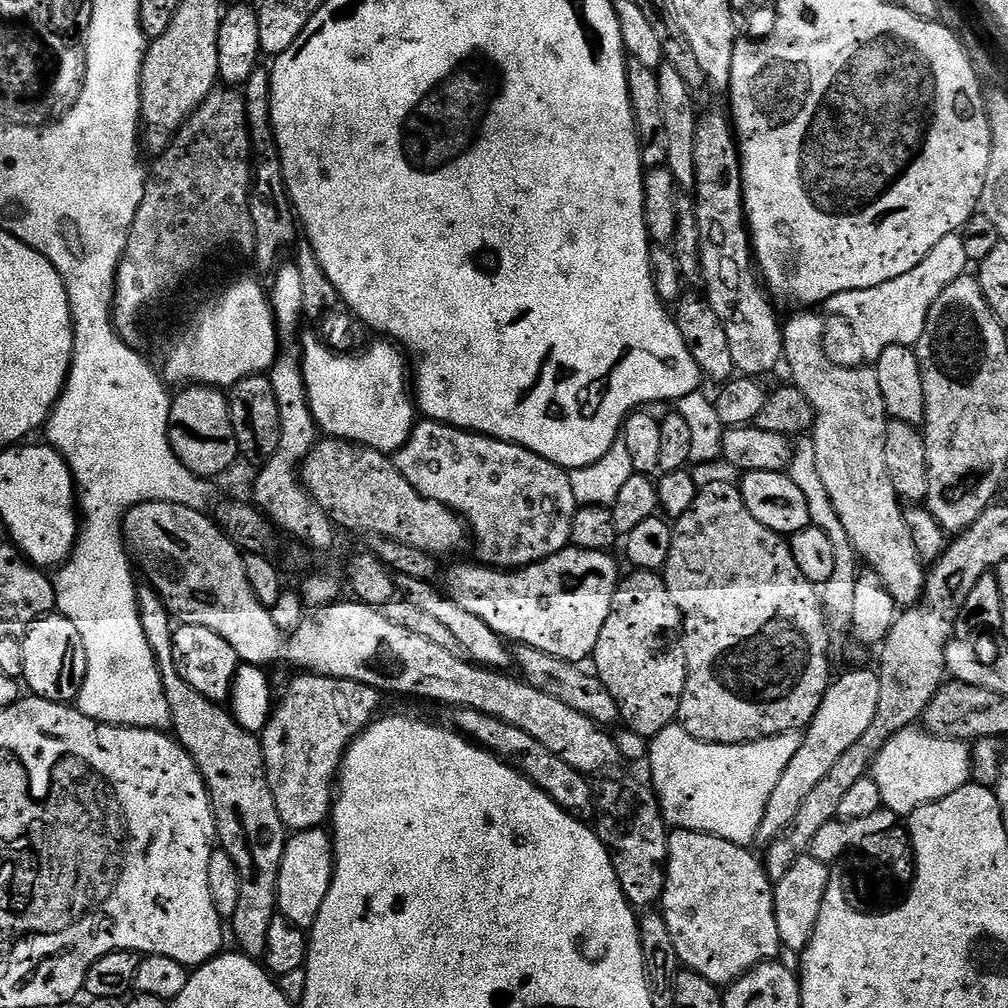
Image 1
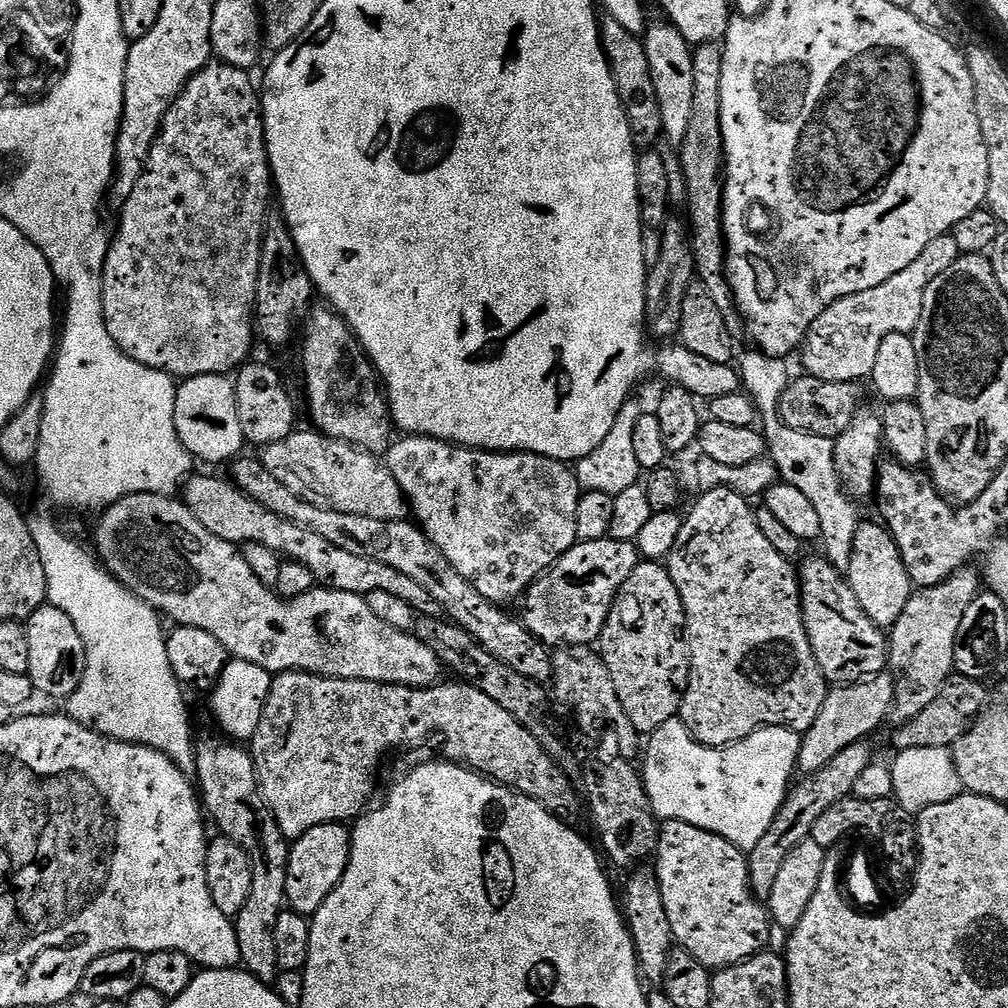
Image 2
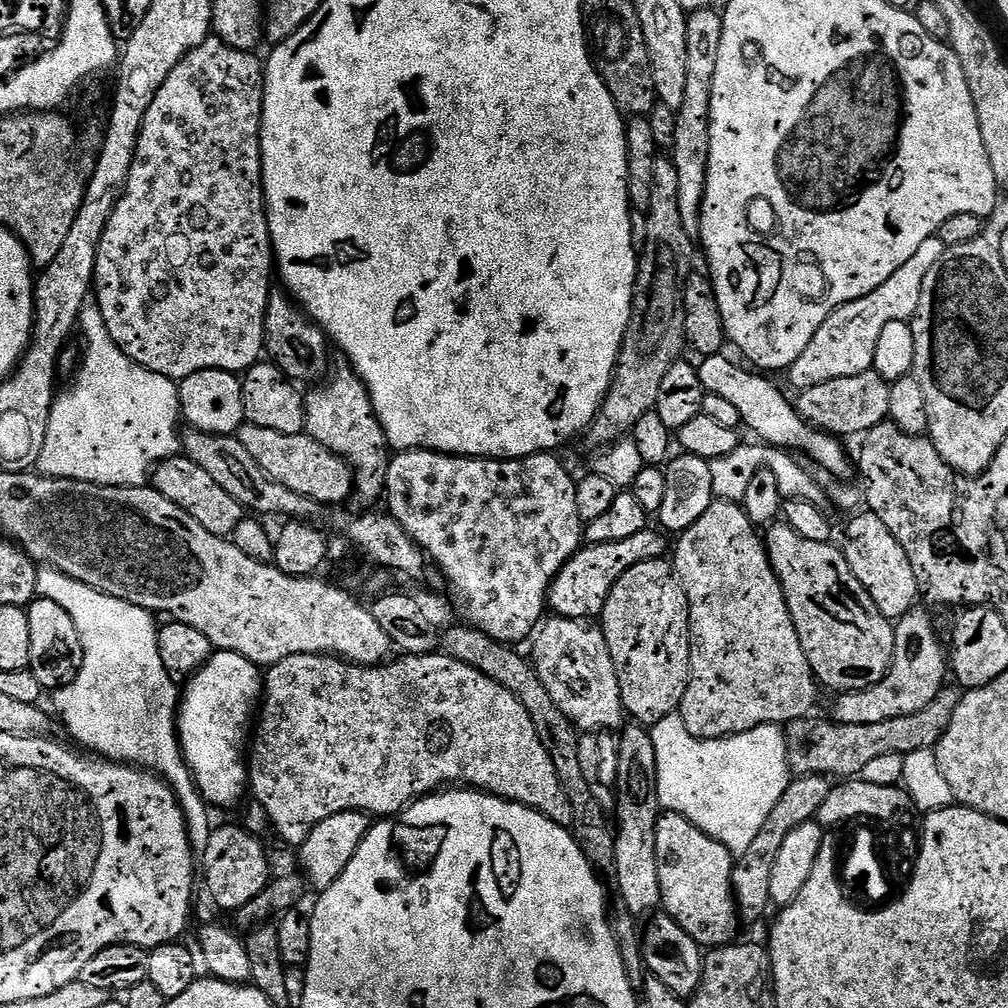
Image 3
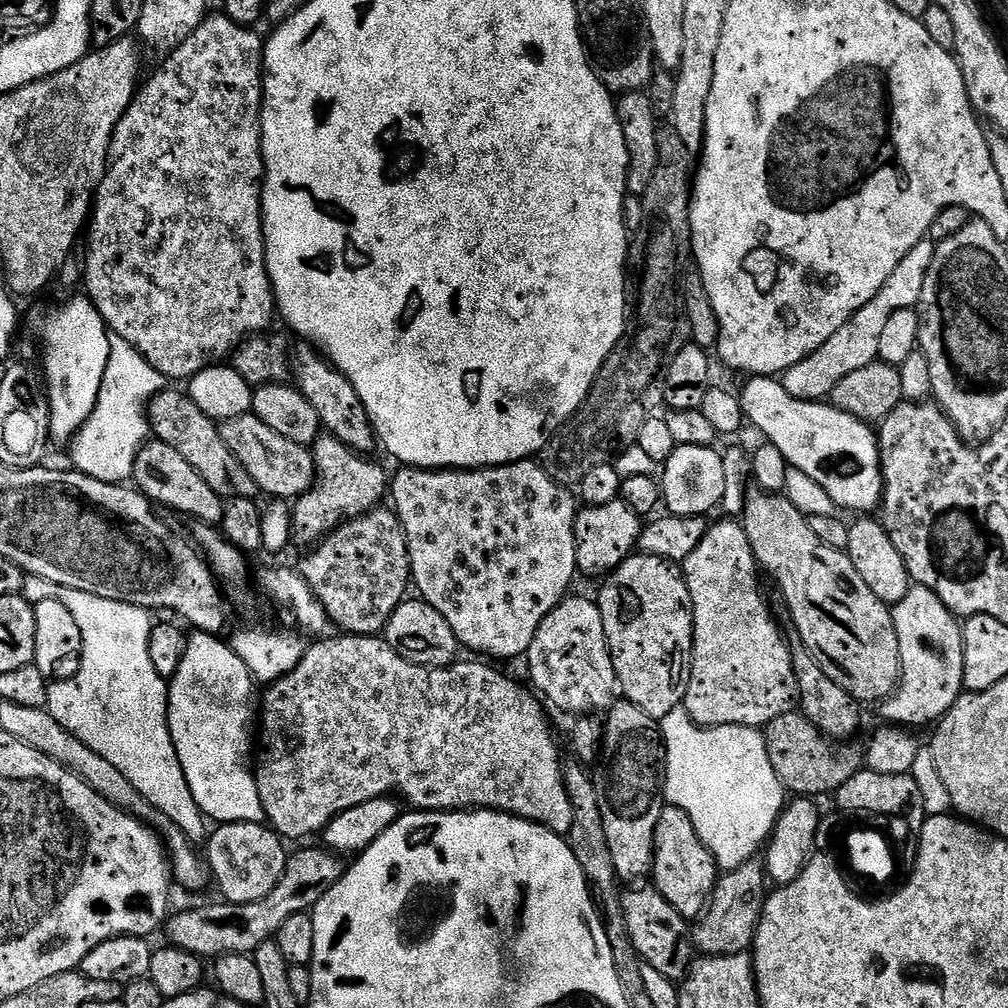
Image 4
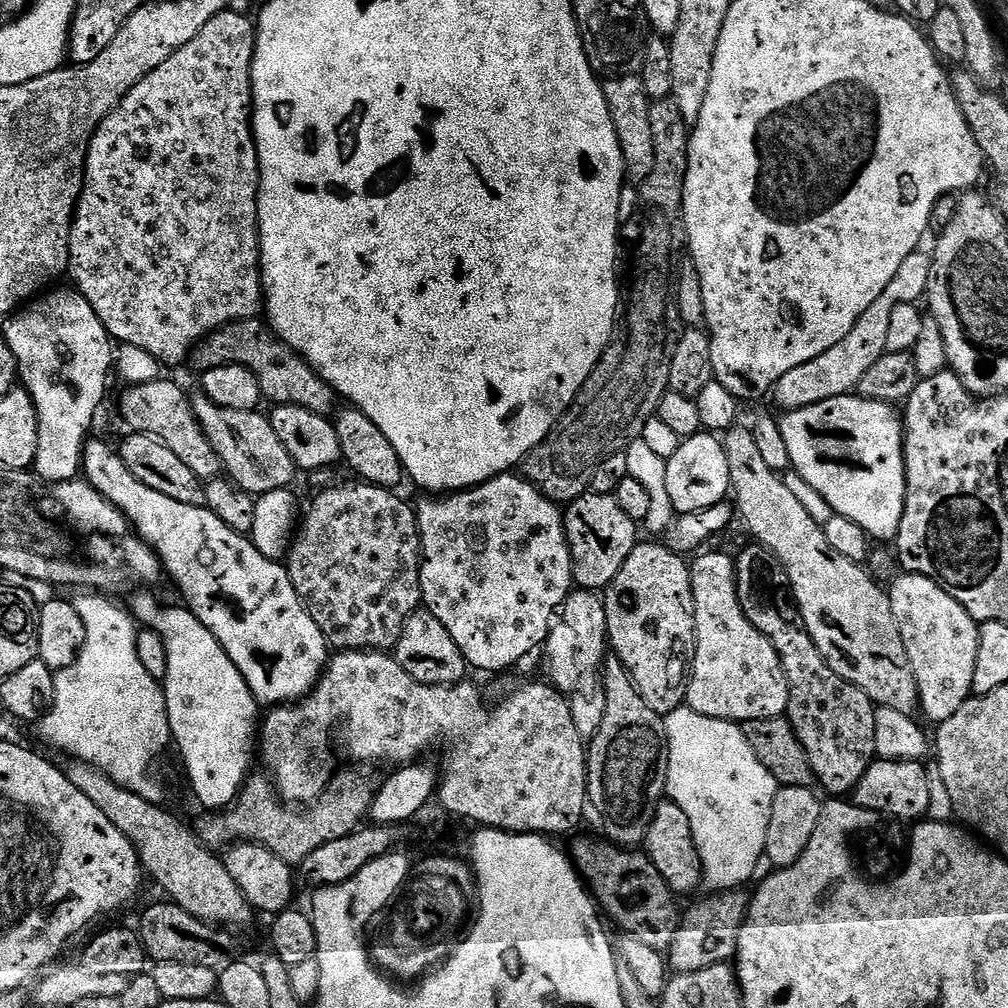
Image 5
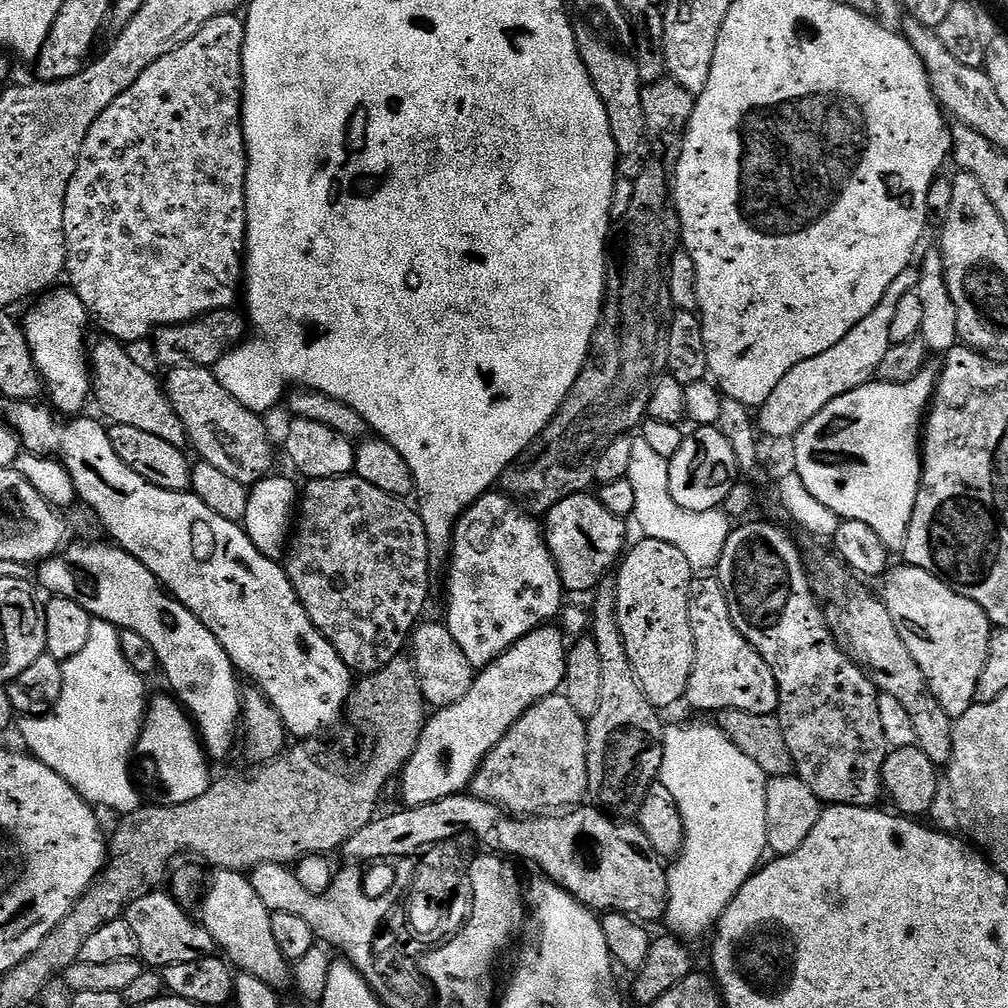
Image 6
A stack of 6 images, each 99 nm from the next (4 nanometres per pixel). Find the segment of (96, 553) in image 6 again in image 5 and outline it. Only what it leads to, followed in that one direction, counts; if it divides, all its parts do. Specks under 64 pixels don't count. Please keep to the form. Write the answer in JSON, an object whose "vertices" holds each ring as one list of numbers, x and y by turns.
{"vertices":[[136,590,131,593,130,599,132,599,132,604,130,603,130,611,135,617,137,621,143,627,145,628,152,628,160,638,164,642,166,642,166,656,168,658,168,675,164,677,162,681,162,687,164,690,164,697,166,698,166,706,168,707,168,725,170,726,170,730,172,731,172,740,174,741,174,748,177,748,178,751,180,751,180,756,182,759,184,759,184,768,186,771,188,771,188,780,190,783,192,783,192,792,194,795,197,796,198,799,201,800,202,803,205,804,206,807,208,807,208,810,223,810,228,807,229,804,233,804,236,800,237,794,240,792,240,788,242,785,244,785,246,777,249,775,250,769,248,767,252,764,252,756,254,760,254,753,257,751,258,748,258,716,256,720,256,708,258,709,258,702,254,698,254,694,250,690,250,686,246,686,246,682,242,678,242,674,238,670,238,666,234,666,234,662,230,662,230,658,226,654,226,650,222,650,222,646,217,642,217,640,214,638,214,634,210,634,210,630,206,630,206,626,202,626,202,622,193,614,193,612,188,611,187,607,179,606,180,608,163,608,162,605,160,605,160,600,158,597,155,596,155,591,152,590]]}

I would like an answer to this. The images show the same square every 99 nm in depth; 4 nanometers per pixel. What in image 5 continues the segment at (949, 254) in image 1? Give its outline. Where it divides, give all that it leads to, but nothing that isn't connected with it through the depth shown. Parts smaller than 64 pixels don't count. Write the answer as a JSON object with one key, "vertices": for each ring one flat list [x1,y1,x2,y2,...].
{"vertices":[[917,250,898,266,898,274,894,274,894,279,882,294,878,294,878,302,858,318,854,330,838,342,838,346,830,346,826,354,818,354,810,362,802,362,795,370,790,370,787,374,782,374,782,378,776,384,774,397,780,410,791,410,793,408,805,408,814,406,818,402,826,402,830,398,838,398,855,393,860,386,862,374,878,362,886,352,886,333,890,327,890,313,898,306,920,302,925,299,930,282,930,270,932,269,931,255,924,250]]}

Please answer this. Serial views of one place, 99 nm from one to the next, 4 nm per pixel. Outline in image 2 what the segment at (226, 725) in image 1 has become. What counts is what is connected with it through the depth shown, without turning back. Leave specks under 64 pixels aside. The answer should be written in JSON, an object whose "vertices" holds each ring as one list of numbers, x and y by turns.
{"vertices":[[223,735,199,737,196,740,196,774,195,783,198,785,199,795,202,797,202,808,205,813,217,824,219,835,229,836,250,858,252,867,252,881,250,882,250,898,246,898,246,906,234,918,240,964,243,971,252,973,269,986,275,985,280,972,278,953,274,951,274,922,278,922,278,914,285,911,286,901,286,870,288,869,289,841,285,840,282,830,278,830,278,822,274,822,274,814,266,806,260,796,260,787,256,777,256,767,252,761,251,751,243,743]]}

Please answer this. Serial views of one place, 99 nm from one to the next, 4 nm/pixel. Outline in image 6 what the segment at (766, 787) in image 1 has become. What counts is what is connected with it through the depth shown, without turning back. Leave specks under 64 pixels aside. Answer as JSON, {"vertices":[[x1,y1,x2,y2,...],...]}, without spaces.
{"vertices":[[669,723,664,730,664,753,662,754,662,770,660,771,659,783,666,786,666,790,670,790,670,794,674,798,674,802,678,802,678,810,684,819,684,848,680,855,675,857,676,864,667,869,668,874,668,910,666,913,666,924,669,924,671,931,677,937,689,938,688,936,700,936,703,932,711,933,716,925,720,922,720,916,730,906,730,902,738,894,738,890,742,890,742,886,750,879,751,876,761,867,762,861,765,859,764,852,769,851,768,839,766,838,766,786,769,777,764,775,762,766,758,766,758,762,754,762,754,758,746,758,746,754,742,754,742,750,738,750,738,746,734,746,734,742,730,742,730,738,715,723,712,724,671,724]]}

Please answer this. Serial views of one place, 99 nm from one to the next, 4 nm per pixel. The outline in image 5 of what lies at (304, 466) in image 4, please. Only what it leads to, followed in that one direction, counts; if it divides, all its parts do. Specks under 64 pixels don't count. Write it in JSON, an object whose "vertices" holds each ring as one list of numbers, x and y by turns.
{"vertices":[[203,394,193,395,191,402,206,438,210,438,210,446,214,446,214,452,218,454,227,479,237,488,259,498,268,492,288,488,291,480,298,476,296,463,290,454,286,454,286,446,282,446,278,434,274,434,272,421,265,413,263,416,260,410,230,410]]}

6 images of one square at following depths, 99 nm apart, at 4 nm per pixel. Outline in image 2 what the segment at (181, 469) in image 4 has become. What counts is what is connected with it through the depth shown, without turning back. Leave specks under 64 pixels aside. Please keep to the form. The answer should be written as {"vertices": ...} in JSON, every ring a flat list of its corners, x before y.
{"vertices":[[193,474,182,485,182,499,190,514,194,514,194,518,198,518,198,522,202,522,202,526,206,526,210,534,218,534,218,538,237,546,264,544,277,554,283,554,287,559,296,560,306,566,308,572,314,574,319,587,358,594,365,598,372,592,395,594,421,617,444,616,442,606,438,606,433,596,407,574,386,566,386,562,374,562,374,558,350,554,350,550,334,546,334,542,314,534,314,530,306,530,306,526,298,526,298,522,290,522,290,518,282,518,282,514,266,510,262,502,254,502,254,498,237,488,231,479,219,480,216,476]]}

